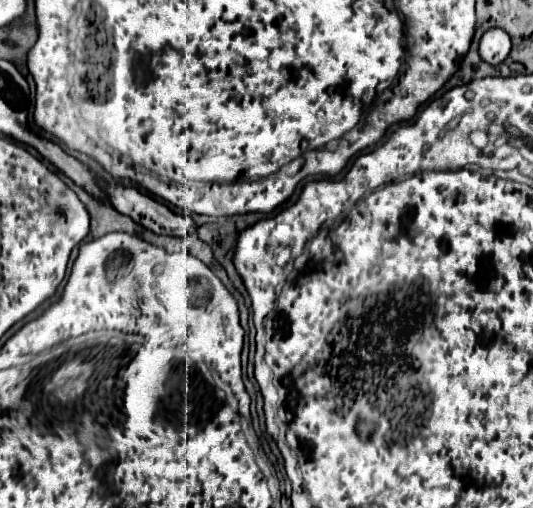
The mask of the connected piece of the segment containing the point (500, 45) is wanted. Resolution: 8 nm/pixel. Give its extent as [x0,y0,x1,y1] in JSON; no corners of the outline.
[480,28,512,66]

